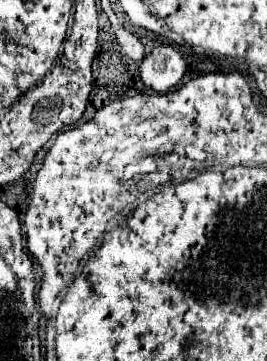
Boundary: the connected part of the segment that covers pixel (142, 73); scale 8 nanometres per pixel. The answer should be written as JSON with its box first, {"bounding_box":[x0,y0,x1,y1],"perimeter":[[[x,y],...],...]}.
{"bounding_box":[139,45,185,93],"perimeter":[[[157,45],[149,55],[145,55],[139,63],[139,77],[145,87],[165,93],[175,87],[185,75],[185,59],[171,45]]]}

